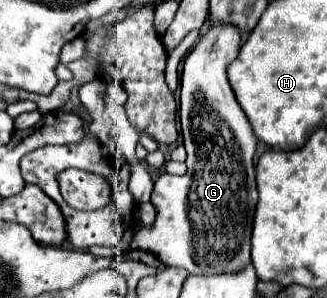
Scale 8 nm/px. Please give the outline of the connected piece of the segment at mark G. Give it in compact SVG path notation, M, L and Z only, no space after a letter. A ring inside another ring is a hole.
M207 24L199 42L187 52L181 76L181 128L187 150L187 174L161 174L155 182L151 204L157 210L155 224L141 228L133 238L131 248L153 252L165 266L185 268L189 274L221 274L241 270L251 262L251 226L257 206L255 166L253 154L257 138L251 134L251 124L235 102L233 90L227 82L227 64L233 62L241 48L241 30L235 24Z

